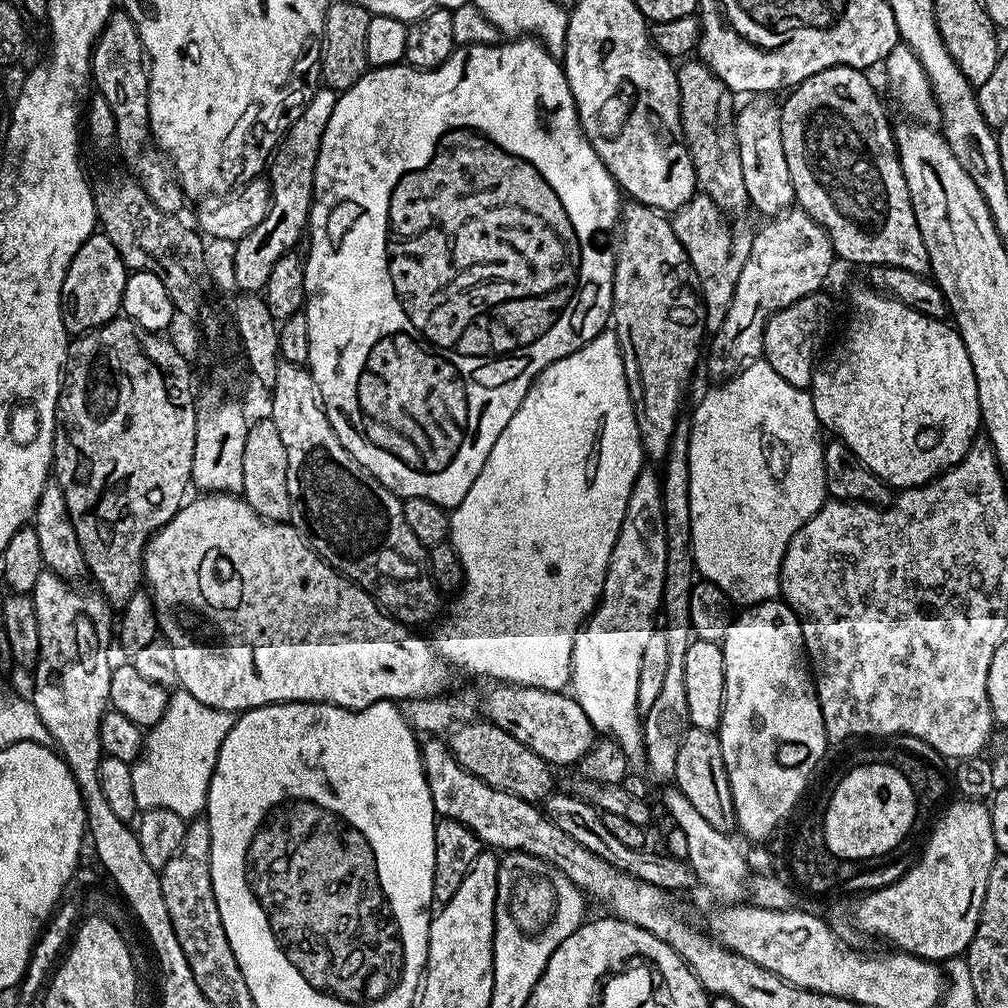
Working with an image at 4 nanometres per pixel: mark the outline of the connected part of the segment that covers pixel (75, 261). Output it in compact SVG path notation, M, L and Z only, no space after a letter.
M88 236L86 242L82 242L78 254L74 254L62 282L60 304L72 304L74 308L74 312L64 314L65 330L70 334L87 334L117 319L124 302L124 287L129 275L129 269L124 267L114 242L110 242L108 236Z

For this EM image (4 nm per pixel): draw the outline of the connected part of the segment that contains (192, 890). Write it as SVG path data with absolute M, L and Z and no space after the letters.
M177 858L163 868L159 878L174 934L181 943L181 950L185 952L187 963L194 974L194 982L198 982L198 990L202 990L204 997L214 1006L232 1004L239 996L247 997L248 988L224 933L209 869L205 865L203 868L196 860Z

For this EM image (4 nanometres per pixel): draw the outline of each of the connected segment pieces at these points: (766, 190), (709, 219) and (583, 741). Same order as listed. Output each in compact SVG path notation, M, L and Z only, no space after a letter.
M756 94L745 104L739 105L734 117L736 143L740 145L742 178L746 178L748 202L753 209L768 214L780 214L793 207L796 195L792 189L790 170L786 166L784 139L780 133L780 109L777 97L772 94Z
M703 194L683 204L671 217L674 234L678 242L682 242L692 269L698 274L698 292L704 306L704 322L707 331L712 334L720 329L726 318L726 310L738 286L738 274L742 274L744 265L743 255L732 256L732 234L723 219L725 220L725 217L720 208L710 197Z
M500 686L497 692L487 693L487 719L506 730L518 742L534 750L553 766L583 761L593 747L594 725L583 715L578 705L563 691L547 692L541 688Z

